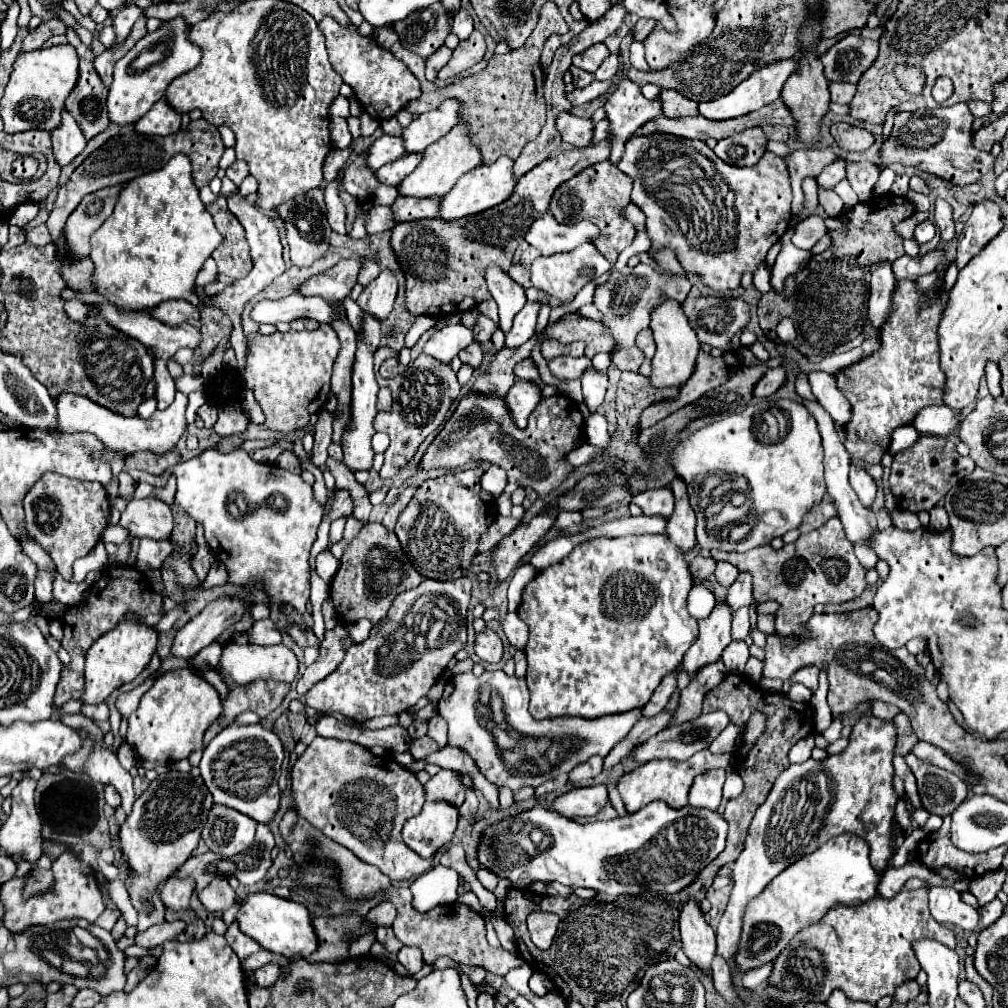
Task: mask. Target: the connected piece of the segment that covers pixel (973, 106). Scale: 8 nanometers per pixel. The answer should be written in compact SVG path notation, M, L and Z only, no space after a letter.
M971 99L971 101L967 101L967 105L969 105L969 109L971 109L971 113L973 113L975 117L985 117L985 115L991 113L991 103L987 103L987 101Z

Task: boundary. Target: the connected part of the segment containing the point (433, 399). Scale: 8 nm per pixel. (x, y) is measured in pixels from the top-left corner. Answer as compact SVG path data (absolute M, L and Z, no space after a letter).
M379 349L375 353L375 373L377 373L377 381L379 385L387 385L393 391L393 409L391 413L377 413L375 417L375 431L385 431L391 437L391 443L385 451L385 463L379 471L379 475L383 479L393 477L417 451L417 447L421 445L421 441L433 433L435 429L439 429L445 421L445 415L451 407L451 403L461 395L461 385L457 381L457 373L451 369L449 363L441 363L425 353L421 353L413 363L407 365L407 369L397 375L395 379L383 379L379 375L379 365L387 359L387 357L399 357L397 351L393 349Z

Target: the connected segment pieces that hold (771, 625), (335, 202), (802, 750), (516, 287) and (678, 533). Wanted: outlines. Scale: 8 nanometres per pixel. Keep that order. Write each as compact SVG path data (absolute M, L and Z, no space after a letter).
M759 615L757 617L757 627L763 631L763 633L775 633L775 615Z
M339 176L333 179L327 189L325 189L325 205L327 205L327 221L333 231L337 233L347 233L345 231L345 205L339 197Z
M805 737L799 743L793 745L793 749L789 751L789 761L791 763L805 763L807 759L811 759L811 751L813 751L815 743L813 737Z
M495 265L487 269L485 279L489 285L491 297L499 305L499 327L503 333L509 333L513 327L515 315L527 303L525 289L519 283L515 283L507 273L503 273L501 269L495 269Z
M681 477L671 481L671 489L675 493L675 511L667 523L667 537L683 551L695 547L695 513L689 503L687 483Z

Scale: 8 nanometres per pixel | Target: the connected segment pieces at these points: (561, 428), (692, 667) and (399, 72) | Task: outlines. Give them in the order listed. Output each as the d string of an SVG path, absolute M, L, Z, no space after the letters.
M467 393L459 399L459 407L453 411L449 421L443 425L439 435L425 451L419 469L455 469L465 463L489 461L507 471L507 487L496 499L497 513L511 515L511 493L517 487L533 487L541 497L561 485L571 471L571 465L563 461L563 455L575 447L575 439L583 435L583 415L579 405L563 395L545 397L529 417L525 429L519 429L511 421L511 411L505 397L493 393Z
M717 601L709 617L699 621L699 637L683 657L687 673L695 673L703 665L717 661L723 649L731 641L731 607L725 601Z
M323 17L319 23L321 33L325 35L325 45L331 57L333 69L343 77L347 85L353 87L355 97L361 101L363 109L377 121L393 117L399 109L403 109L411 99L421 95L421 87L417 77L407 69L403 61L393 57L383 45L377 43L371 35L359 35L355 25L341 25L333 17Z

